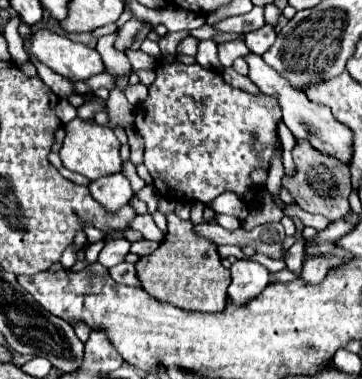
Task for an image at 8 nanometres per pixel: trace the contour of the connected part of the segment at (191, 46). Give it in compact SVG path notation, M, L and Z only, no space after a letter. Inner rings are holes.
M187 36L185 40L181 40L181 44L179 44L177 52L181 52L181 54L187 54L187 56L195 56L195 54L197 54L197 44L199 44L199 40L197 40L197 38L191 38L191 36Z

